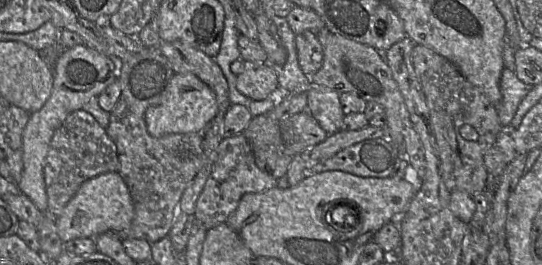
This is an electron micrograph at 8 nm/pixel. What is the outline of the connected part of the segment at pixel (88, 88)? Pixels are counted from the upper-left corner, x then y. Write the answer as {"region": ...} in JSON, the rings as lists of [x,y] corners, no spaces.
{"region":[[[76,45],[64,49],[53,68],[53,87],[44,106],[30,114],[22,135],[23,172],[17,187],[45,214],[47,194],[44,180],[44,163],[54,132],[74,111],[81,110],[92,98],[97,97],[110,83],[118,78],[118,60],[105,56],[85,46]]]}

